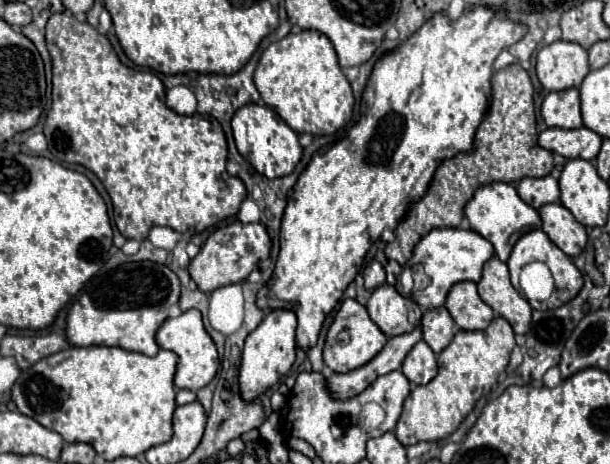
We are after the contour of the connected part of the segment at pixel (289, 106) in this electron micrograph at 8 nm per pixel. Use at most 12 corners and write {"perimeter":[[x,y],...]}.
{"perimeter":[[329,37],[271,43],[253,81],[295,133],[351,119]]}

